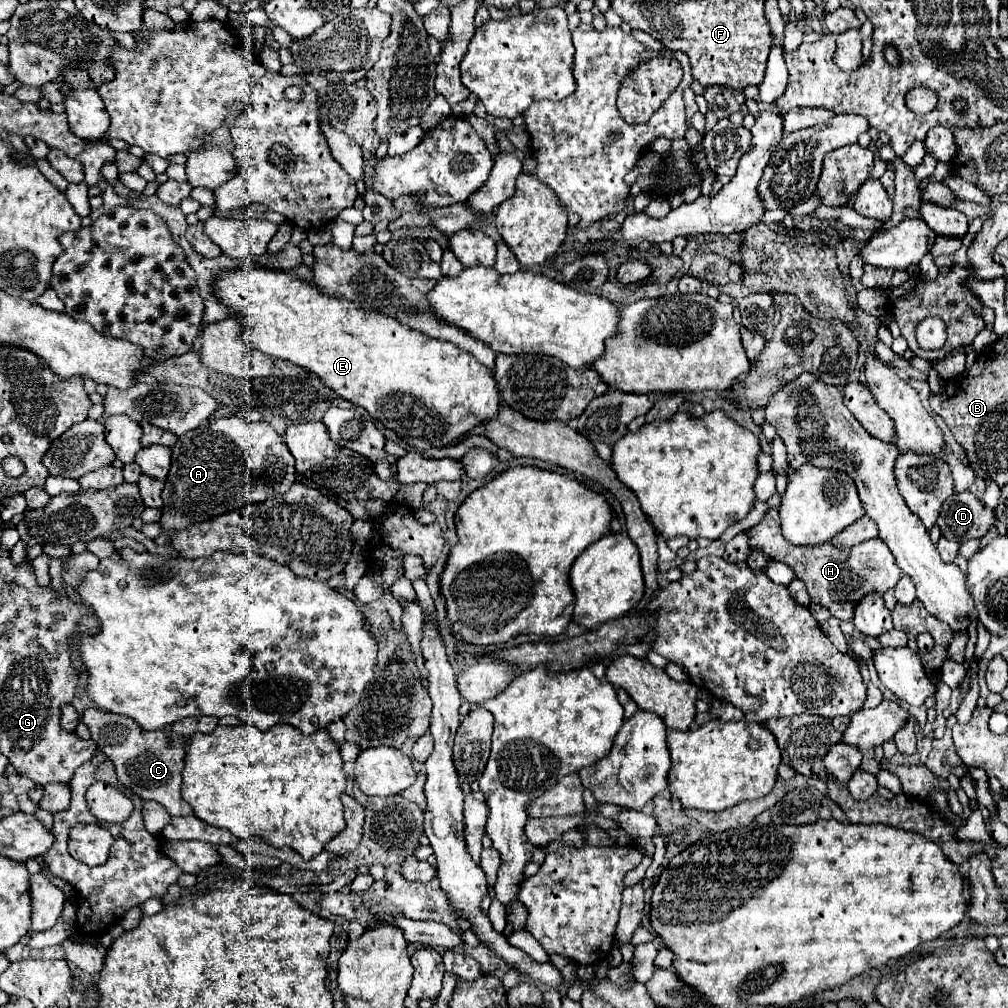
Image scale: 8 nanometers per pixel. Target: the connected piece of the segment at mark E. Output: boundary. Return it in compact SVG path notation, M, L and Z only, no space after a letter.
M246 263L238 271L230 273L232 275L222 275L222 279L214 285L218 299L240 311L246 337L254 343L254 347L258 347L258 351L292 361L318 375L330 389L336 391L336 395L366 409L384 427L404 439L406 445L426 451L428 447L456 443L458 437L498 413L500 395L492 371L486 371L474 357L456 345L430 339L382 313L364 313L356 303L328 297L320 293L316 285L296 279L292 273L258 267L254 263Z

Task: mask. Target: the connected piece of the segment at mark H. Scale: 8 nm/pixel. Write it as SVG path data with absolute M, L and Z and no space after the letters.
M770 509L764 515L764 519L748 533L750 533L750 547L758 547L770 559L790 565L796 577L806 583L812 603L824 605L834 617L842 621L852 619L854 603L858 603L862 595L870 591L878 591L880 595L884 595L902 577L902 569L896 565L894 555L890 553L886 543L882 543L882 539L870 539L866 543L860 543L858 547L852 547L850 551L836 549L830 543L824 543L822 547L794 547L792 543L786 543L786 539L782 539L780 533L778 509Z

